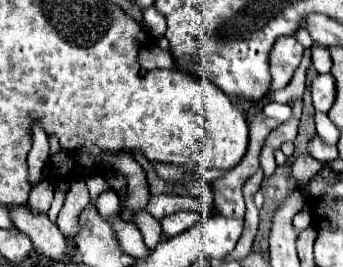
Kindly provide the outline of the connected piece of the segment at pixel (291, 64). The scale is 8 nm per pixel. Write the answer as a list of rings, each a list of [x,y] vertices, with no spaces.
[[[281,37],[273,43],[269,53],[269,73],[271,73],[271,89],[283,89],[293,79],[295,69],[301,63],[303,47],[297,43],[295,37]]]

